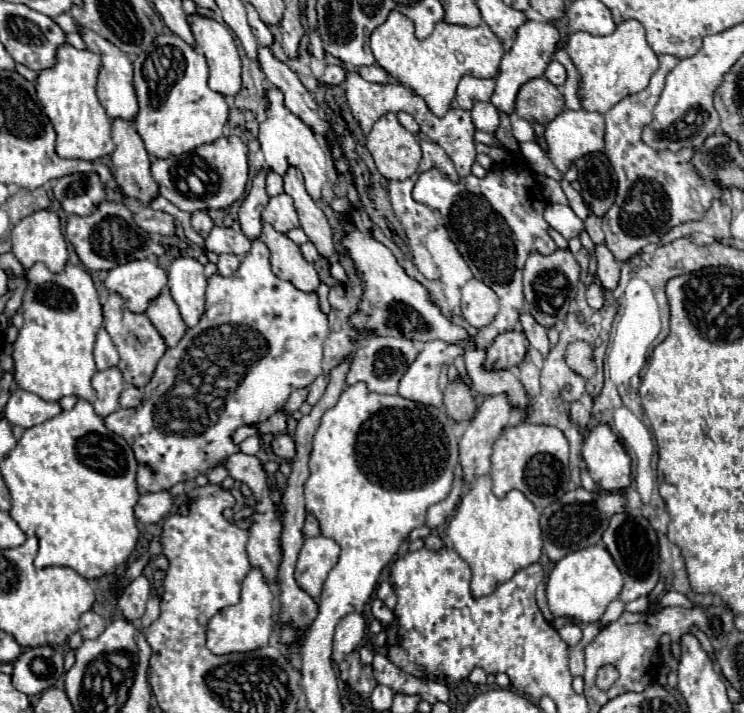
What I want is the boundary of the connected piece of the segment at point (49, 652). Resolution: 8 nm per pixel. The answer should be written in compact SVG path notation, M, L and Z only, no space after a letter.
M54 647L24 649L12 663L12 685L32 697L52 687L64 673L64 657Z

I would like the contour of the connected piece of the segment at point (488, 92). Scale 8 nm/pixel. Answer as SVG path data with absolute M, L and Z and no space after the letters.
M472 75L462 77L462 81L458 83L458 91L456 91L456 105L460 109L470 111L472 105L476 101L490 101L492 93L494 93L494 79L478 79Z

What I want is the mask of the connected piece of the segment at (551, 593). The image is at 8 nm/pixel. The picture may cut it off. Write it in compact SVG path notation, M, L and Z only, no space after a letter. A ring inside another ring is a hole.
M588 547L566 555L556 563L546 583L548 607L554 617L570 617L580 623L600 621L608 603L614 601L622 591L622 575L614 565L610 553L602 547Z

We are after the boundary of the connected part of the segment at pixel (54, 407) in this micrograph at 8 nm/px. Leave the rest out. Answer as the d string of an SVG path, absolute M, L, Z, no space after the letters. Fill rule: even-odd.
M16 389L8 403L6 403L6 419L12 425L20 425L24 429L40 425L60 413L58 401L44 401L34 393L28 393L24 389Z

